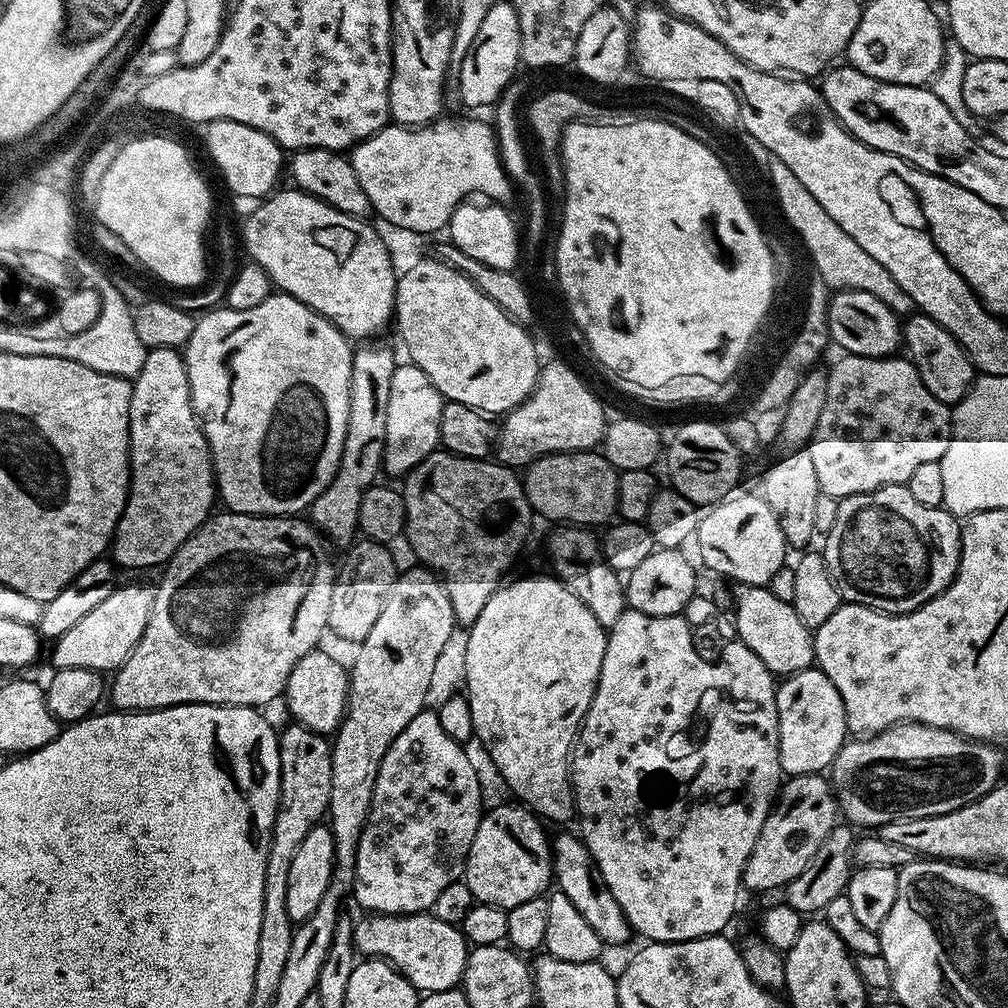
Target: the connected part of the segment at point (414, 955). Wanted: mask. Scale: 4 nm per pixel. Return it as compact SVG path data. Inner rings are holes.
M431 914L414 916L377 916L357 919L352 929L352 943L364 958L387 960L416 987L417 992L445 992L464 979L470 945L457 925L442 922Z

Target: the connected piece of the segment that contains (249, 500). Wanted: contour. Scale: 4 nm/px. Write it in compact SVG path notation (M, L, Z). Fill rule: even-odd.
M287 294L267 296L258 306L250 310L234 310L227 306L213 307L196 320L194 334L182 349L186 374L190 382L192 409L200 421L200 429L208 443L212 456L212 471L219 499L225 500L227 507L234 512L245 512L248 516L292 516L300 511L311 509L322 490L330 486L342 458L342 446L346 438L346 422L350 418L350 370L352 369L353 345L344 333L339 332L322 314L306 306L298 298Z

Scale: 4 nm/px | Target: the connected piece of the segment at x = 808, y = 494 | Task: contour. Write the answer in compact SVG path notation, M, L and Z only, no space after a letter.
M792 450L784 455L788 456L774 461L765 470L758 492L776 515L785 545L789 549L804 550L811 545L808 543L817 535L814 530L814 506L822 495L818 486L818 473L814 471L814 461L810 459L807 450Z

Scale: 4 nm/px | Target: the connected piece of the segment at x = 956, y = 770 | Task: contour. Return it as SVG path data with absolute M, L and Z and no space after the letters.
M896 724L874 736L849 739L838 750L830 769L830 783L836 795L839 815L857 829L878 830L883 824L895 820L950 814L982 798L1001 783L1004 756L1000 752L1003 751L997 745L967 740L957 732L929 724Z

